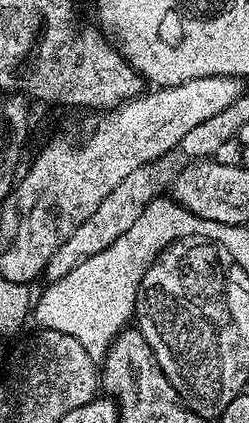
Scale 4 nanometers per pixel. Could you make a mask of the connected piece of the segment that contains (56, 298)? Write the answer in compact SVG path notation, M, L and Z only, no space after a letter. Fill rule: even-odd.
M159 197L150 202L148 209L144 209L128 229L130 235L126 235L126 239L116 237L116 241L108 245L106 255L98 253L98 259L88 257L86 267L76 265L68 277L50 283L50 299L39 303L37 300L32 307L32 319L39 323L37 326L41 330L76 337L76 341L88 349L88 357L96 361L105 359L114 338L127 330L133 320L144 273L148 273L158 254L177 239L193 239L206 231L218 231L218 223L196 217L169 197Z

